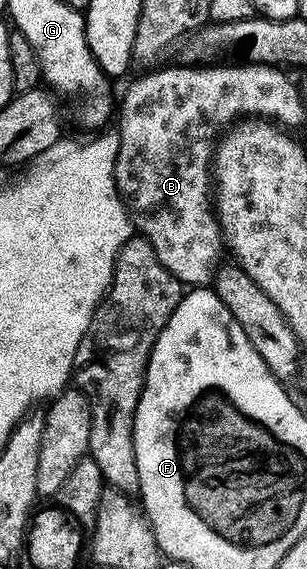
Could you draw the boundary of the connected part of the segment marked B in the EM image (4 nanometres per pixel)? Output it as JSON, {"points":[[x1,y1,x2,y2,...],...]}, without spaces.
{"points":[[261,64,177,65,154,70,136,79,127,88,122,102,120,98,120,109,116,114,118,155,114,161,114,179,137,233,152,244,160,264,164,264,164,268,168,268,179,282,198,288,211,281,219,261,218,249,224,246,218,219,212,209,212,159,218,126,225,127,239,116,274,116,270,114,280,113,287,71]]}

